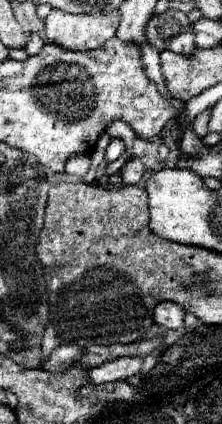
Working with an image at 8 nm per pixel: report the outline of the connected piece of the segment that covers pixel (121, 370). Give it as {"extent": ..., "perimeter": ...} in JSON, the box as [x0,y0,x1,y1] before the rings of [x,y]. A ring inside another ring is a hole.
{"extent":[90,356,144,384],"perimeter":[[[120,356],[116,360],[108,360],[96,368],[90,370],[90,380],[94,384],[114,382],[114,380],[126,380],[136,376],[142,370],[144,358],[142,356]]]}

